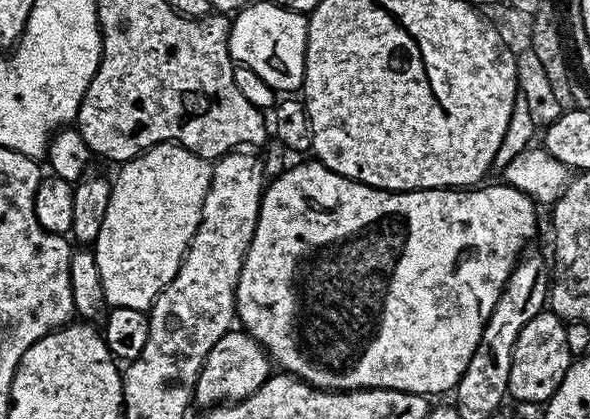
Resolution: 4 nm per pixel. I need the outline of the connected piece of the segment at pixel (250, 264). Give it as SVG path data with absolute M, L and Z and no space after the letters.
M318 159L287 169L275 182L263 190L263 202L249 251L235 285L237 321L251 338L264 349L280 370L297 377L312 389L350 391L352 389L396 389L406 393L447 393L456 388L470 357L482 337L485 315L494 311L495 303L504 289L513 268L512 262L535 233L536 202L511 185L484 184L482 187L457 189L415 189L412 193L392 193L362 185L348 177L337 175Z

